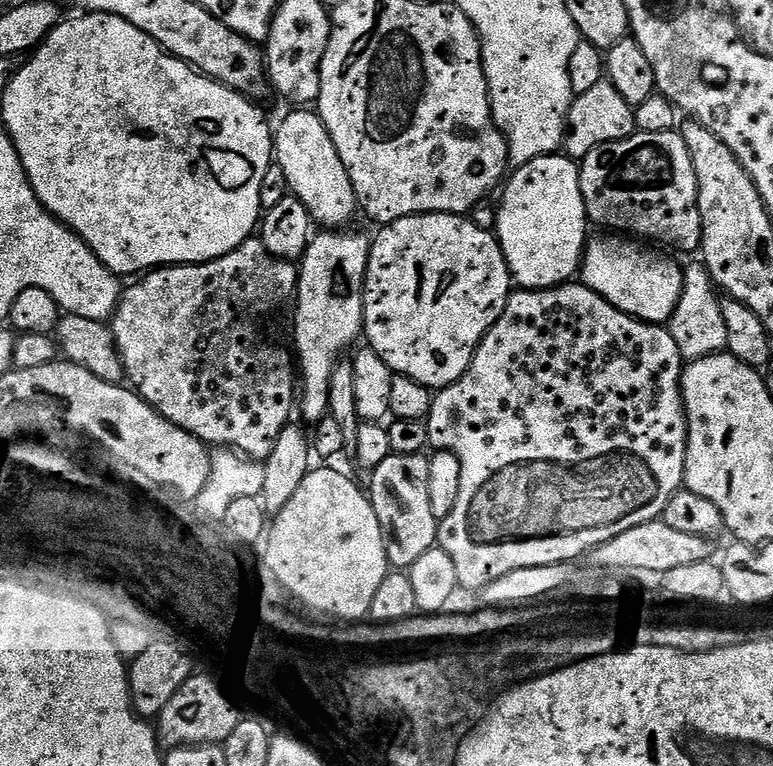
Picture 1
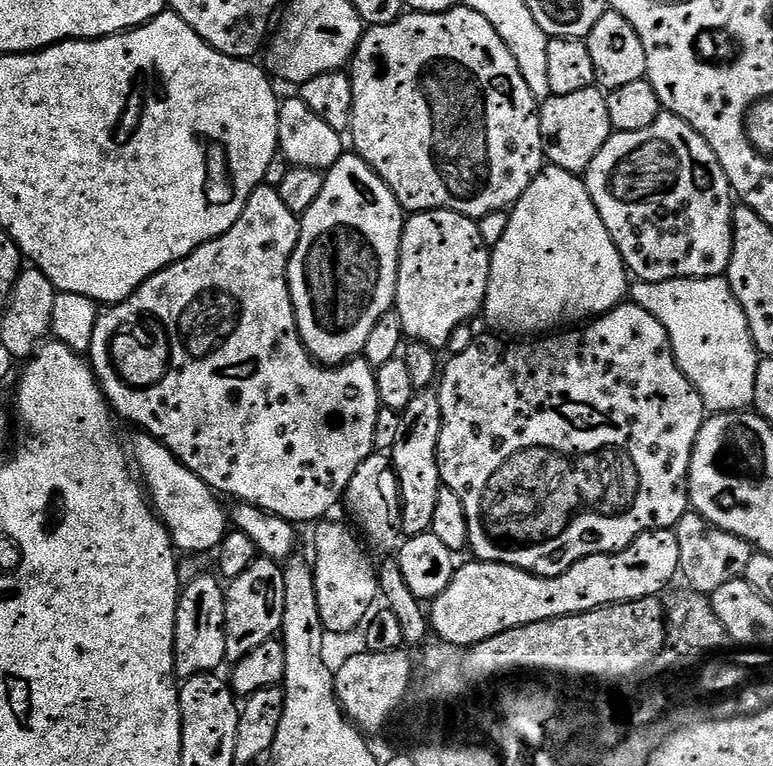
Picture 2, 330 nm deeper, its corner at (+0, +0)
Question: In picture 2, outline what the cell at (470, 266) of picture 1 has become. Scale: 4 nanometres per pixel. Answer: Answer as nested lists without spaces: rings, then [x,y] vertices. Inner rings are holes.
[[[445,208],[418,212],[405,219],[394,305],[405,337],[440,350],[459,324],[466,323],[471,316],[481,315],[492,258],[489,249],[484,249],[480,227],[469,216]]]

